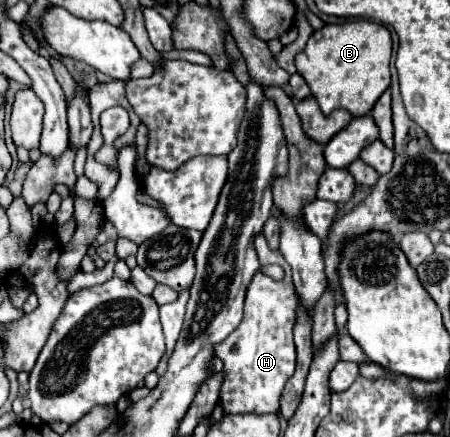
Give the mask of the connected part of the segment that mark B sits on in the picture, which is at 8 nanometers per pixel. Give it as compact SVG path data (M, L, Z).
M359 20L327 24L321 30L315 30L305 50L295 56L295 66L309 84L311 94L325 116L337 108L345 108L353 116L365 116L389 88L389 60L391 32L383 24Z

